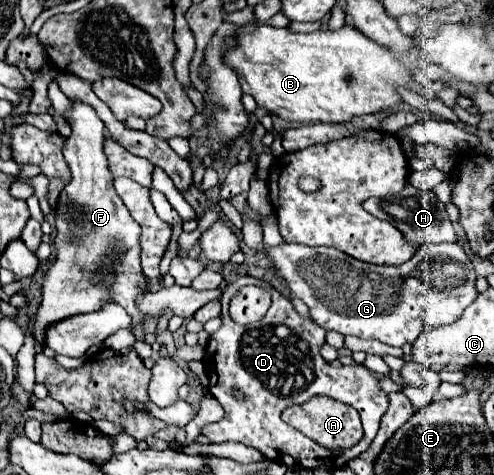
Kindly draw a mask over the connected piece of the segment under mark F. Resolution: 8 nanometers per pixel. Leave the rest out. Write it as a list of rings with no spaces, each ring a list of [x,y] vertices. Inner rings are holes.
[[[72,101],[72,109],[64,113],[72,133],[64,141],[64,159],[72,171],[72,181],[60,193],[56,207],[56,261],[44,277],[44,299],[36,311],[34,337],[44,345],[46,329],[62,319],[90,313],[100,309],[108,301],[120,303],[134,317],[132,333],[138,337],[134,349],[142,360],[149,358],[152,349],[142,343],[144,319],[136,313],[136,297],[144,291],[140,285],[146,281],[140,269],[140,225],[130,217],[122,199],[114,193],[114,177],[108,169],[104,155],[106,127],[96,111],[82,103]],[[116,281],[116,293],[112,289]]]

